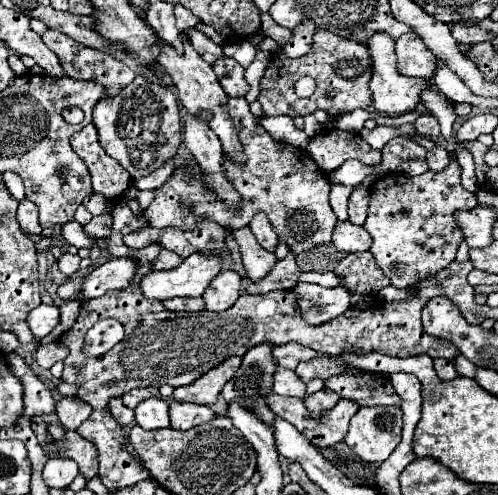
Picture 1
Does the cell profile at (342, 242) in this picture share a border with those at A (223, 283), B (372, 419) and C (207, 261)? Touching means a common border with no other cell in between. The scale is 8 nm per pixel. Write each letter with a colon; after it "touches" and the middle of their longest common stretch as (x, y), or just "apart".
A: apart
B: apart
C: apart

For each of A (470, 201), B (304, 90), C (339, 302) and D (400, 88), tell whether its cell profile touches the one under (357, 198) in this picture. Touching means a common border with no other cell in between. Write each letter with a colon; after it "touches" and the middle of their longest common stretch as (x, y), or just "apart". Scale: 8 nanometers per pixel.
A: touches (368, 206)
B: apart
C: apart
D: apart

